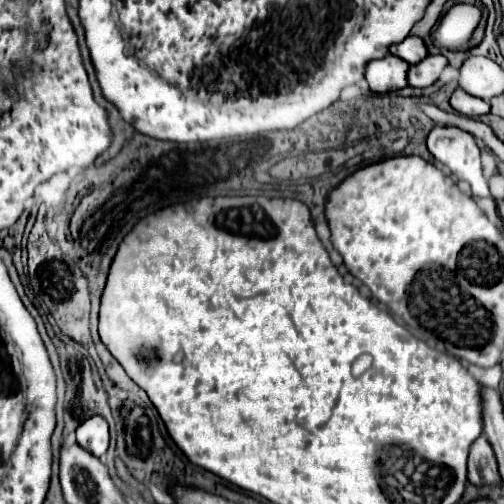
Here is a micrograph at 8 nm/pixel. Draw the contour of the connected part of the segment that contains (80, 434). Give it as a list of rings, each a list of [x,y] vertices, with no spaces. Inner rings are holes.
[[[90,417],[76,429],[76,441],[82,449],[96,457],[104,457],[108,451],[108,423],[102,417]]]

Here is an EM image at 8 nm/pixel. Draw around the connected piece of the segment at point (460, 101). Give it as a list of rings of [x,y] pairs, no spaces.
[[[456,89],[452,99],[450,99],[450,105],[454,111],[458,111],[460,115],[464,117],[480,117],[480,115],[486,115],[490,111],[490,105],[478,97],[472,97],[468,93],[464,93],[462,89]]]

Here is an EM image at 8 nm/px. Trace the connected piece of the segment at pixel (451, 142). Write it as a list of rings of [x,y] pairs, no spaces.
[[[434,127],[428,133],[428,151],[458,179],[468,181],[472,195],[490,195],[488,179],[482,173],[480,147],[470,133],[456,127]]]

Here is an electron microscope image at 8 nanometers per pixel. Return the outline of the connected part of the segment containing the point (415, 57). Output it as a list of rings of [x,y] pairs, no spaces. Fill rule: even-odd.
[[[406,37],[402,43],[392,45],[390,53],[396,55],[396,57],[400,57],[400,59],[404,59],[410,65],[422,61],[428,55],[426,45],[424,45],[424,41],[420,37]]]

